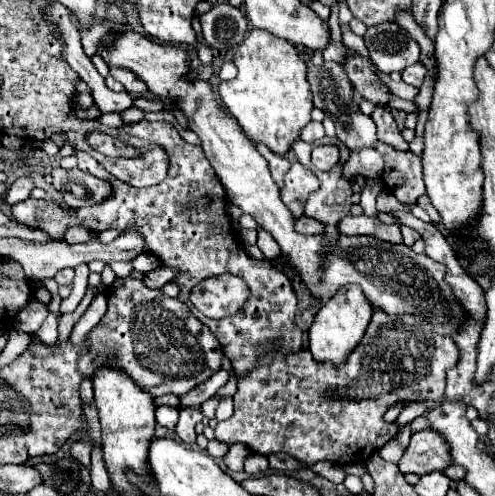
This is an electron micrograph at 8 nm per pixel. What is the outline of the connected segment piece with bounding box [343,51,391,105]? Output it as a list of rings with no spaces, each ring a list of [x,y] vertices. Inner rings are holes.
[[[347,51],[343,69],[347,71],[347,77],[355,91],[375,105],[387,105],[391,99],[389,87],[377,77],[377,67],[371,63],[371,59],[361,57],[353,51]]]

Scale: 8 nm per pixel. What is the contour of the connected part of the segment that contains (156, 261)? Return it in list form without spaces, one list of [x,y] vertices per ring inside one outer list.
[[[142,253],[131,261],[133,269],[146,274],[151,270],[159,268],[162,263],[158,257],[155,257],[152,253]]]

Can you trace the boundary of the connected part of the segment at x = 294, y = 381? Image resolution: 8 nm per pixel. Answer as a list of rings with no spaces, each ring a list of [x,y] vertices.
[[[373,311],[371,323],[359,343],[359,347],[355,347],[355,351],[351,351],[351,355],[347,357],[347,363],[343,363],[343,367],[331,367],[331,363],[315,363],[315,359],[311,357],[309,351],[297,351],[295,355],[263,355],[263,359],[259,359],[259,363],[255,363],[255,367],[251,371],[247,371],[247,375],[243,375],[243,379],[237,379],[237,393],[233,397],[235,401],[235,413],[231,419],[217,423],[215,427],[215,439],[227,443],[227,445],[235,445],[235,443],[243,443],[247,445],[251,451],[257,451],[261,455],[271,455],[277,451],[285,451],[291,457],[313,465],[317,461],[329,461],[335,465],[349,465],[349,463],[365,463],[367,459],[371,459],[371,455],[381,449],[385,443],[389,443],[391,439],[395,439],[399,427],[397,423],[385,423],[383,415],[385,411],[395,405],[397,401],[419,401],[419,399],[441,399],[445,395],[445,373],[447,369],[451,369],[459,359],[459,351],[457,345],[453,343],[451,337],[447,335],[435,335],[433,327],[425,321],[425,319],[415,319],[415,315],[387,315],[385,311]]]

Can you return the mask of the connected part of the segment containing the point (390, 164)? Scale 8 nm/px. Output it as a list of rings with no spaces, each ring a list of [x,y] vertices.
[[[375,143],[375,149],[383,155],[385,161],[381,181],[387,191],[391,191],[399,203],[417,203],[417,199],[425,195],[421,159],[411,151],[397,151],[385,143]]]

